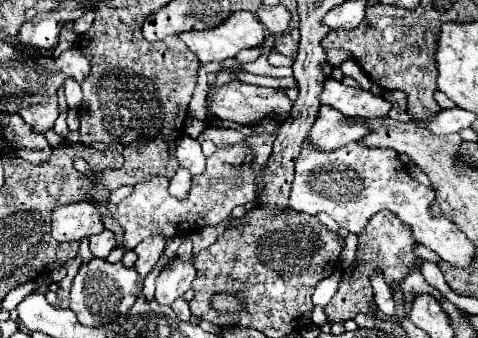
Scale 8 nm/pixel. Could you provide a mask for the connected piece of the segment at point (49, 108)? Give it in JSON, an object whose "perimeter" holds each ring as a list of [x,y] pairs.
{"perimeter":[[[52,94],[48,98],[48,102],[44,102],[40,106],[26,106],[24,110],[20,110],[20,116],[36,132],[44,132],[46,128],[52,128],[58,118],[58,94]]]}

